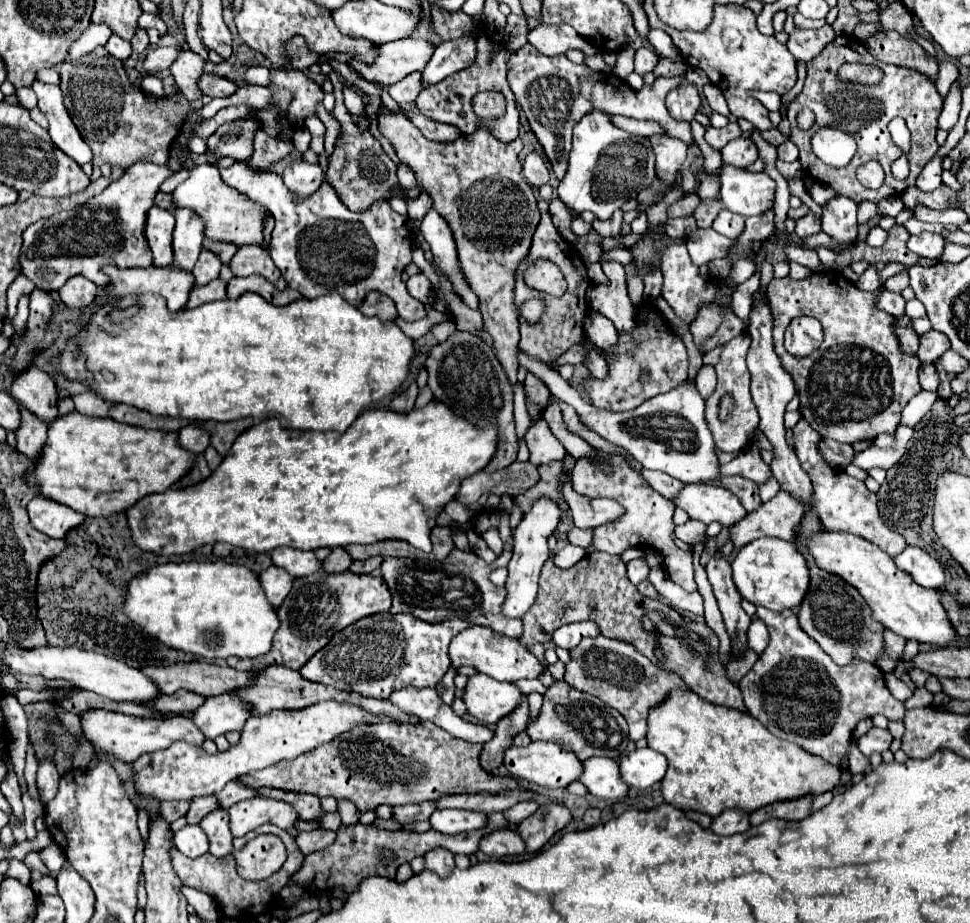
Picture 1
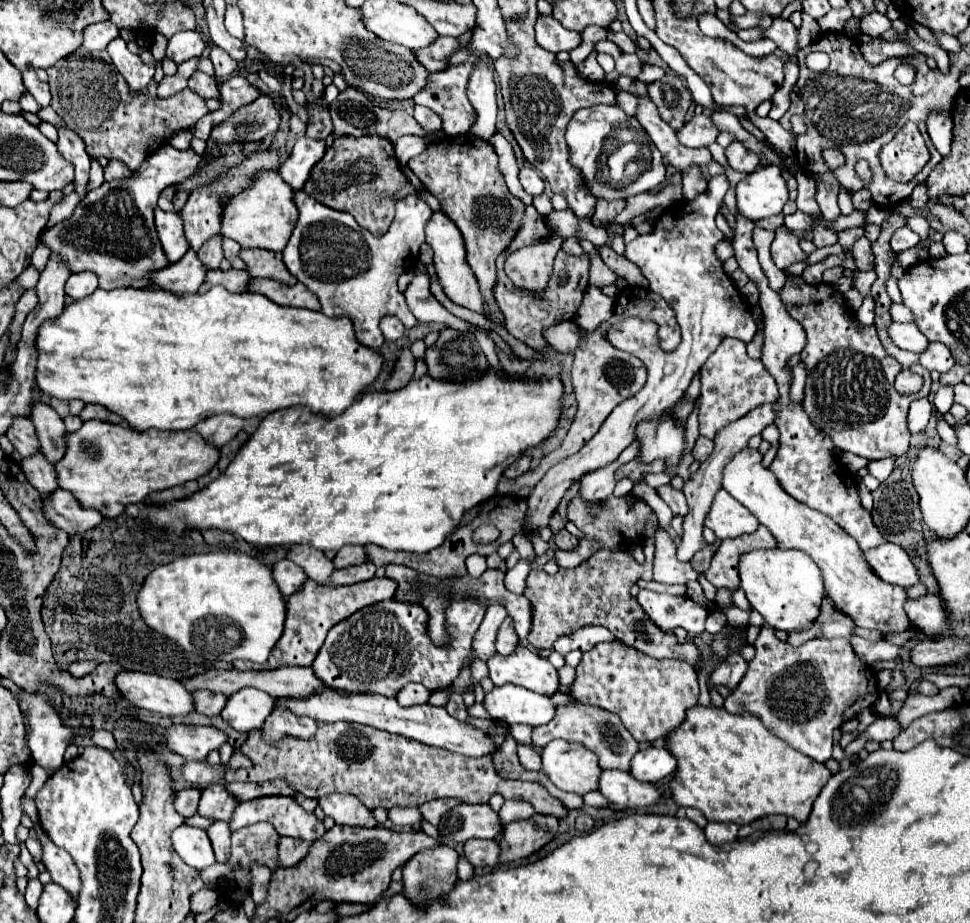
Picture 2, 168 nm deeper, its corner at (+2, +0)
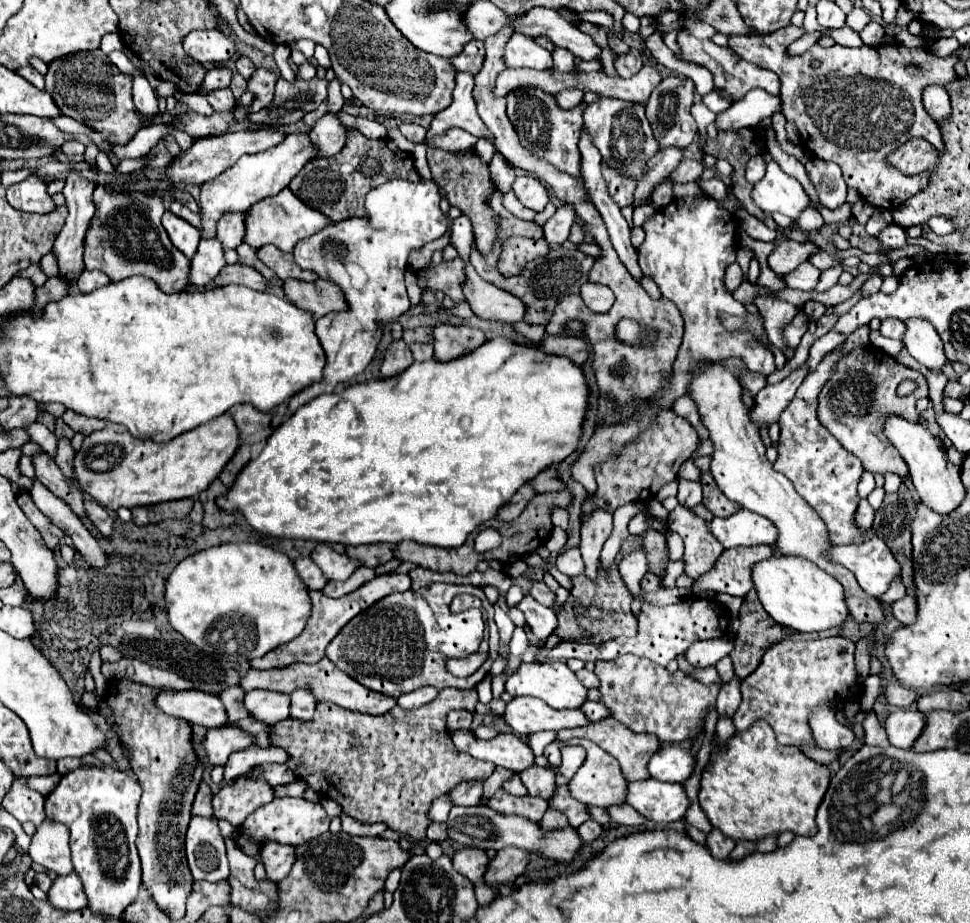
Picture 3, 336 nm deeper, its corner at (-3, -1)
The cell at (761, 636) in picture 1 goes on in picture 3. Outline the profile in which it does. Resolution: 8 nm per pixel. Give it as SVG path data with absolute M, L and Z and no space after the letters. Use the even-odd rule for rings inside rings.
M623 655L615 663L597 663L595 675L601 681L601 703L611 709L617 721L631 727L635 733L655 733L663 743L683 743L697 739L707 711L715 705L719 689L735 677L729 655L719 660L716 668L719 670L720 685L703 685L687 677L683 671L669 673L665 667L659 667L649 659Z

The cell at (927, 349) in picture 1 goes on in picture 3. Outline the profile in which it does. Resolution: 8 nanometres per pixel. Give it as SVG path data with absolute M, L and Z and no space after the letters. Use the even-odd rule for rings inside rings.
M883 319L879 333L883 337L893 337L893 339L903 339L903 321L899 319Z

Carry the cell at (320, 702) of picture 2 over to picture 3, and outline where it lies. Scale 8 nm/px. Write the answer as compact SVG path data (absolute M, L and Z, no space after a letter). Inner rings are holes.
M453 731L451 739L459 751L465 751L481 761L491 761L513 773L521 773L535 765L531 747L513 733L499 733L495 739L483 741L473 731Z

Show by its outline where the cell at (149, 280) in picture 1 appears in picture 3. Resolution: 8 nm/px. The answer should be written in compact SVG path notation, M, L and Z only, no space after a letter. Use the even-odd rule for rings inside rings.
M201 239L197 255L191 259L191 283L197 287L209 285L225 265L223 247L213 239Z

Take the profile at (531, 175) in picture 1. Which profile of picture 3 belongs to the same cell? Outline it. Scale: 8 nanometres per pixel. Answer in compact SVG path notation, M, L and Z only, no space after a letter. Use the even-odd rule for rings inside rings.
M519 175L513 183L513 191L517 199L535 213L543 211L549 203L547 189L543 187L543 183L539 183L539 179L531 179L531 175Z

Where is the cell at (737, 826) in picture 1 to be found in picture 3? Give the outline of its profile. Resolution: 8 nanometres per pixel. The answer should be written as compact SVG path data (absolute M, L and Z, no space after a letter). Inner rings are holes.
M717 827L707 835L707 847L715 859L727 859L735 847L735 841L725 837Z

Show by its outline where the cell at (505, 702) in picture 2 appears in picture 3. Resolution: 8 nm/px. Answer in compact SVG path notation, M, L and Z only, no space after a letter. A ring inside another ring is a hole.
M515 697L507 703L505 721L513 727L515 735L527 737L537 731L561 731L567 727L583 727L589 725L589 717L583 711L557 711L547 707L541 699L531 697Z

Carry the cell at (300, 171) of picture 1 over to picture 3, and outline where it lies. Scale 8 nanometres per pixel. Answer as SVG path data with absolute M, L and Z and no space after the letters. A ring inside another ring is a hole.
M327 113L311 127L309 137L313 139L315 147L321 151L321 157L327 157L341 151L341 147L345 145L347 131L349 127L345 127L337 115Z

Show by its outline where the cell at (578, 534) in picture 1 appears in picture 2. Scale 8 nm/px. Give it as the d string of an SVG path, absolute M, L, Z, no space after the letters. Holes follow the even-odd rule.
M566 528L564 530L560 530L556 536L554 536L554 542L556 542L556 546L558 548L564 548L564 550L572 550L572 548L576 548L578 544L576 542L580 542L576 536L572 536Z

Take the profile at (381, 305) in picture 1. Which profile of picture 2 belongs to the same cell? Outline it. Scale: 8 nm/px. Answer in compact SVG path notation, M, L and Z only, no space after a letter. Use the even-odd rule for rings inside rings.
M384 316L380 320L380 330L382 330L386 340L398 340L398 338L404 336L406 328L404 328L404 324L396 316Z

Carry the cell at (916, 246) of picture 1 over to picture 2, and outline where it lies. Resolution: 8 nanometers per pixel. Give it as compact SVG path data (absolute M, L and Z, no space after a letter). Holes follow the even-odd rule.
M900 228L900 230L894 232L894 236L890 240L890 246L896 254L900 254L908 248L914 248L918 242L920 242L920 236L916 232L912 232L910 228Z

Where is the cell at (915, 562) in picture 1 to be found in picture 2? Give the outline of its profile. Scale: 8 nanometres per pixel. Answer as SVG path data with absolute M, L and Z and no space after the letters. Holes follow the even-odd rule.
M886 542L864 554L866 554L866 560L870 562L870 566L874 566L874 572L880 578L884 578L886 582L906 586L906 588L920 584L918 570L902 546Z

